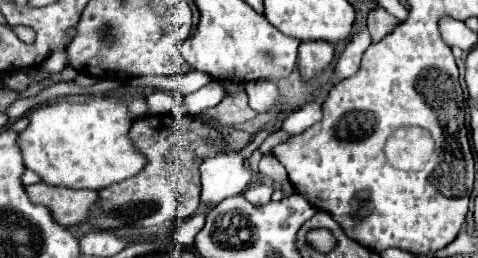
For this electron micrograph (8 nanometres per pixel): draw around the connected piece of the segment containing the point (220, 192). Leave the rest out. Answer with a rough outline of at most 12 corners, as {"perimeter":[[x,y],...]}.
{"perimeter":[[261,130],[246,149],[204,159],[204,209],[250,185],[244,161],[268,136]]}

